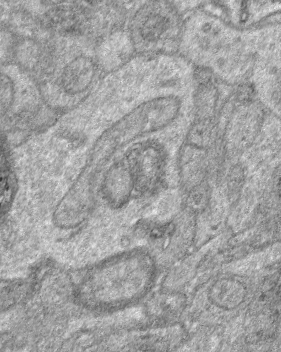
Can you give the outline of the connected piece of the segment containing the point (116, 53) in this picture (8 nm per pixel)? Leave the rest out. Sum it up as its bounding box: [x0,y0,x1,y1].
[96,28,135,73]

